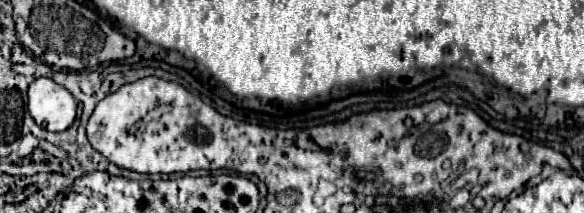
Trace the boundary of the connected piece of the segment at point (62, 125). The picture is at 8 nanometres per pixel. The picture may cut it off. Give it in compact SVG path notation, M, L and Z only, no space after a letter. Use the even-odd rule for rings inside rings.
M39 77L27 87L27 109L39 127L65 131L75 121L77 103L73 95L49 77Z

